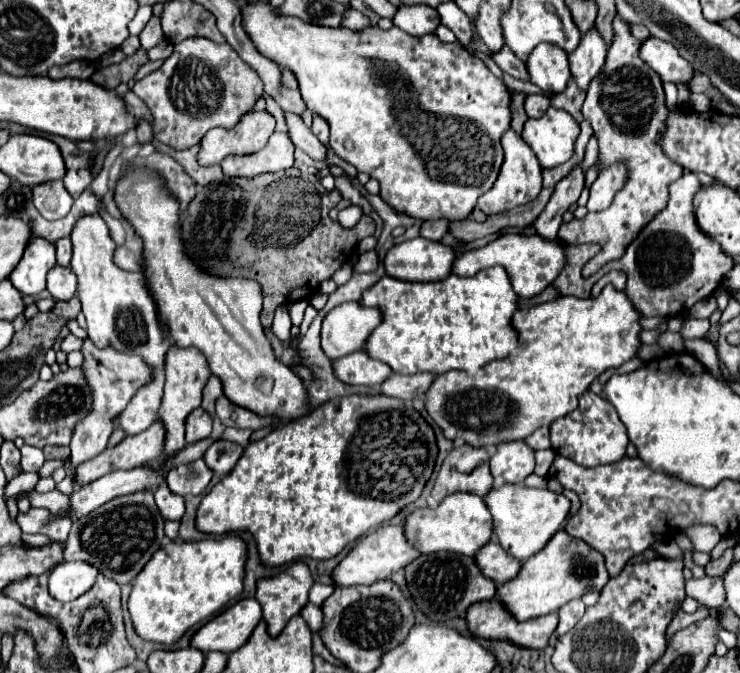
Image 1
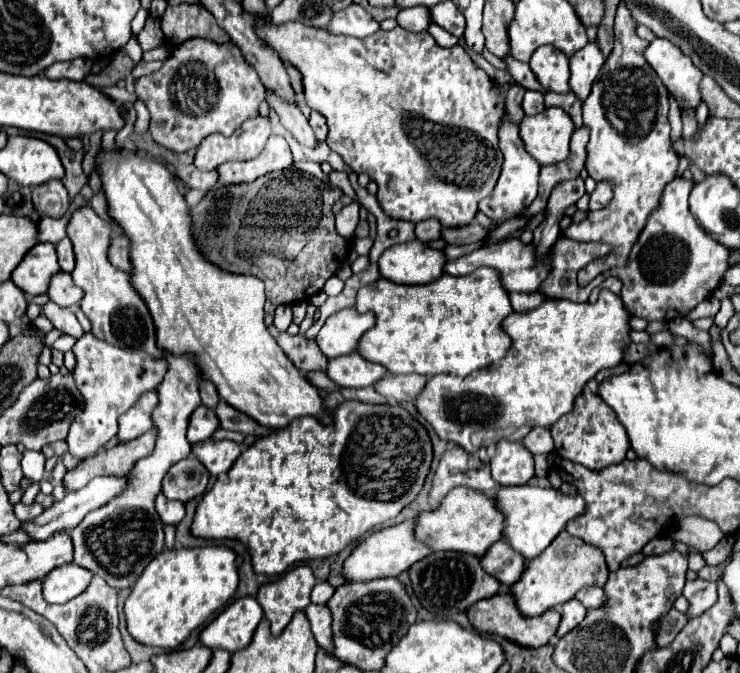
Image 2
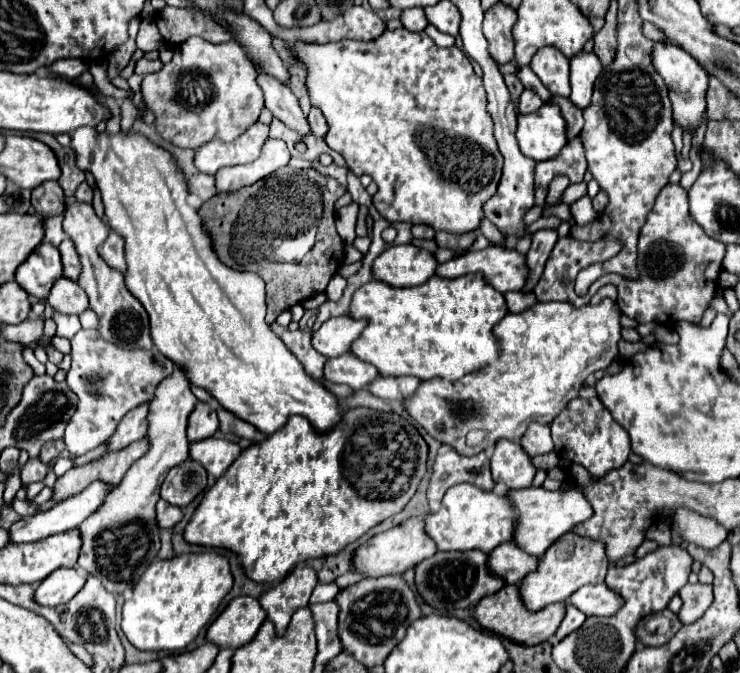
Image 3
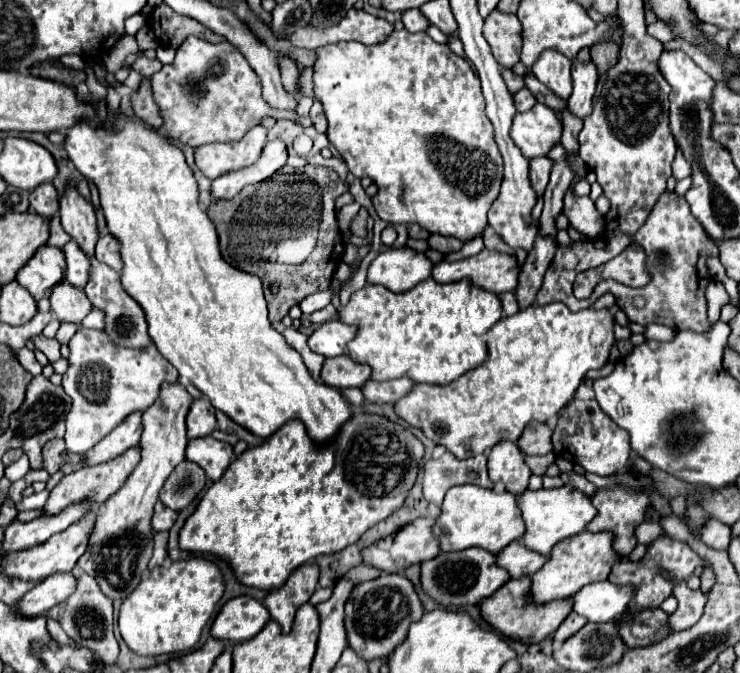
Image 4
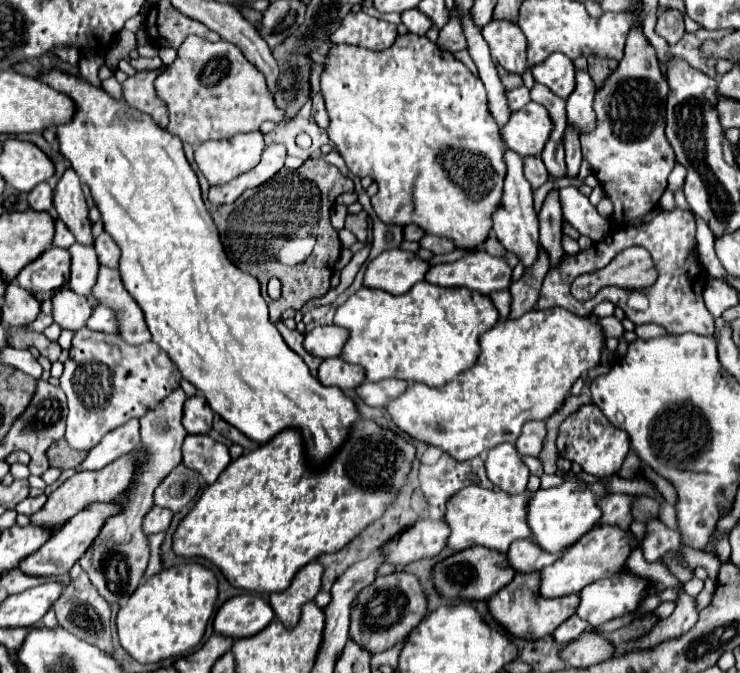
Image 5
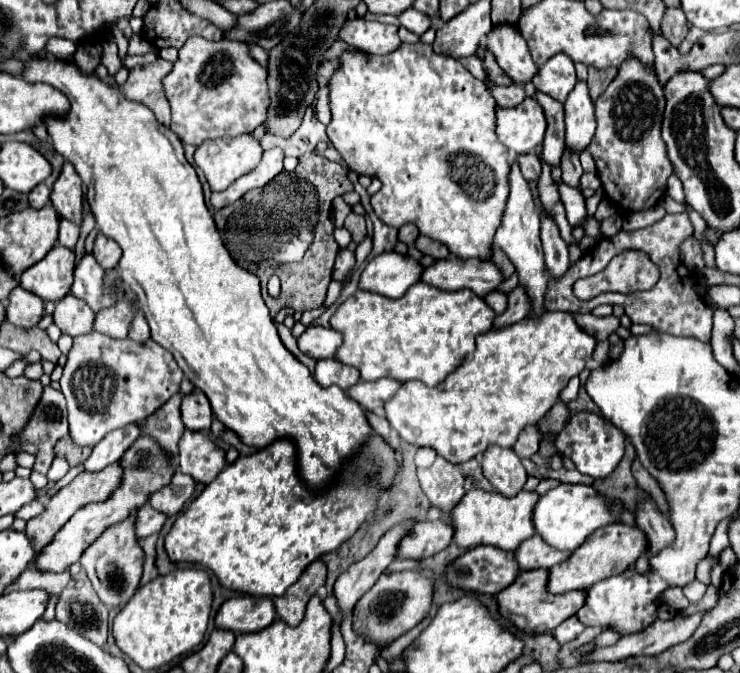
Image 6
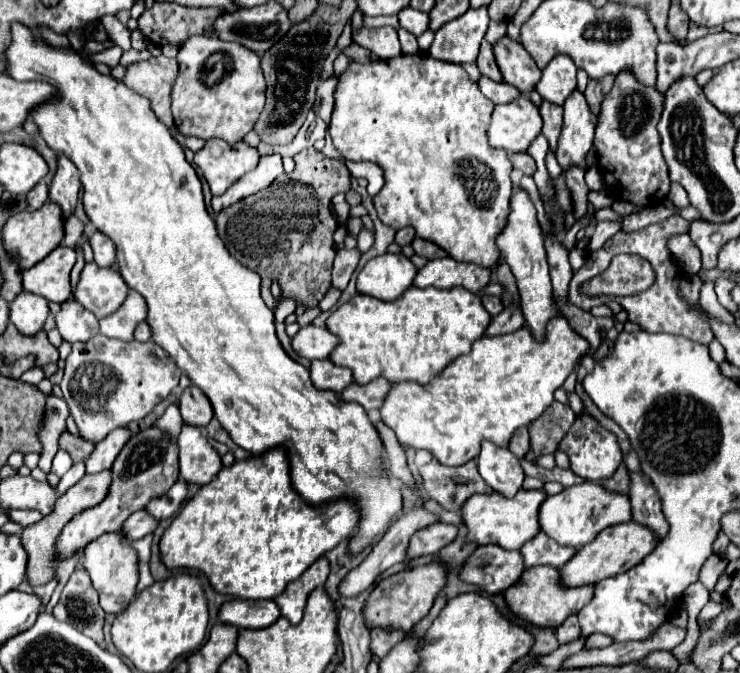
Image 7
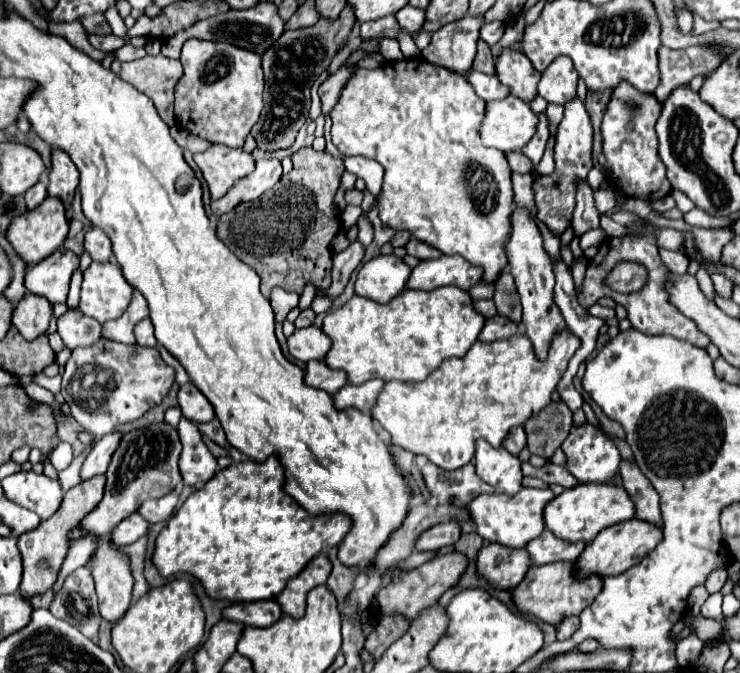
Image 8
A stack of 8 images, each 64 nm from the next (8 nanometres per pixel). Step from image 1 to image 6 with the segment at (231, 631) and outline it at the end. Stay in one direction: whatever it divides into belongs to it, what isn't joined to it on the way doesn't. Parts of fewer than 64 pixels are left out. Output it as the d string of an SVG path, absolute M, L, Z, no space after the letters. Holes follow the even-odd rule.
M236 596L226 600L218 614L216 626L224 630L240 632L256 632L270 626L276 620L276 608L270 598L258 596Z

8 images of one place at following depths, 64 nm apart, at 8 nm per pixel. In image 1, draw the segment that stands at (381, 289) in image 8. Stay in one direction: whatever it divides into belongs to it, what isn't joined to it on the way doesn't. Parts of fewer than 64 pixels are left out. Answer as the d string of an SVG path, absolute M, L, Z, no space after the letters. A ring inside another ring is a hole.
M414 238L392 246L382 264L390 278L404 282L436 282L450 274L456 254L440 242Z

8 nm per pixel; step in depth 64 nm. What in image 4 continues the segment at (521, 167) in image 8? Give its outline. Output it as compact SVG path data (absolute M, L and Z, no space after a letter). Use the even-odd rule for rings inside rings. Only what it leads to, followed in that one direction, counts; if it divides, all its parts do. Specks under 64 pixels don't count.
M546 156L530 160L530 182L536 194L544 194L550 170L552 170L552 160L548 160Z

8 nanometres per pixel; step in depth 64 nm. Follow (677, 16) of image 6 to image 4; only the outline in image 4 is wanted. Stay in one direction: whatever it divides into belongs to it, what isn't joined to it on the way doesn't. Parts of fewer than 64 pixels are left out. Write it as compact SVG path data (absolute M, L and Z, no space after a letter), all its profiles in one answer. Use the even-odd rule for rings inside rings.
M658 20L656 24L648 26L648 34L650 34L650 36L654 36L656 40L660 40L662 44L666 44L666 42L670 42L670 40L674 40L674 38L676 38L676 34L674 34L672 26L670 26L668 22L664 22L664 20Z

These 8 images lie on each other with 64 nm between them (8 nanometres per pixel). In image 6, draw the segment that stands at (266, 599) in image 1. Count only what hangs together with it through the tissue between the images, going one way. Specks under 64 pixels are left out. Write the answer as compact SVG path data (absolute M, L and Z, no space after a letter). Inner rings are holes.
M322 560L312 562L302 572L302 576L284 592L284 596L272 598L278 616L286 624L298 626L304 618L304 610L306 610L308 600L312 598L312 594L316 594L320 584L324 584L324 580L326 580L326 564Z

